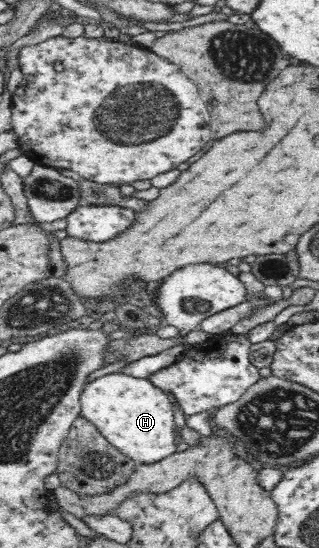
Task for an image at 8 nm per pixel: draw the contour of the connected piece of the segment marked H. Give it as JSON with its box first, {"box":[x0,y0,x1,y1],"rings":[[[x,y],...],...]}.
{"box":[81,373,176,465],"rings":[[[110,373],[108,375],[104,375],[96,379],[93,383],[90,383],[83,387],[81,391],[81,411],[82,417],[85,417],[90,423],[93,423],[97,430],[100,432],[102,437],[106,438],[106,441],[115,447],[122,455],[125,455],[128,459],[135,461],[137,464],[141,465],[154,465],[162,459],[166,459],[169,455],[176,453],[176,423],[174,422],[174,406],[170,404],[170,399],[160,390],[154,388],[152,386],[151,381],[149,379],[136,379],[130,375],[124,375],[123,373]]]}

